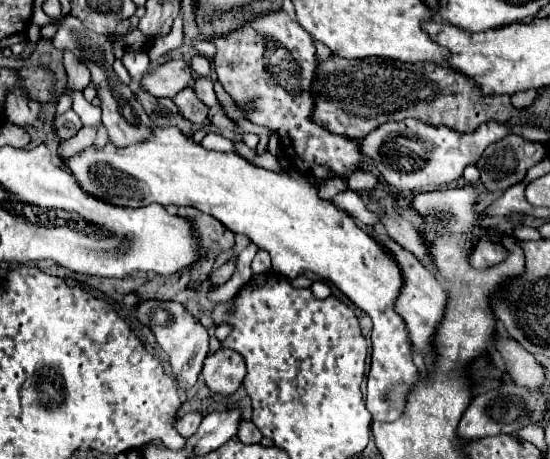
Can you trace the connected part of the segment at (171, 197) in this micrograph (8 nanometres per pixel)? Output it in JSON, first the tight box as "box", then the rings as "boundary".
{"box":[67,127,419,421],"boundary":[[[153,127],[155,135],[147,143],[131,145],[125,149],[115,147],[111,142],[105,146],[92,145],[67,161],[67,167],[77,177],[79,185],[113,205],[121,207],[145,207],[151,203],[159,205],[191,205],[199,211],[213,215],[233,233],[247,235],[259,249],[265,249],[271,255],[273,271],[287,277],[289,281],[297,275],[311,271],[325,281],[331,281],[349,301],[353,301],[361,311],[373,319],[373,355],[371,371],[367,377],[367,409],[375,421],[397,421],[407,405],[407,397],[415,387],[419,373],[415,371],[411,355],[411,339],[403,317],[395,311],[395,299],[403,287],[403,273],[395,263],[395,257],[365,229],[361,229],[355,219],[337,209],[331,201],[319,199],[317,185],[309,183],[305,177],[291,177],[287,173],[273,173],[261,167],[251,165],[235,151],[221,153],[209,151],[199,143],[185,137],[177,127]]]}

